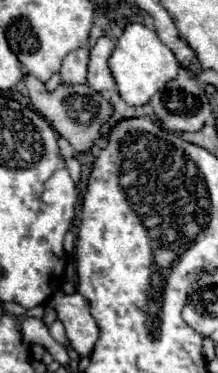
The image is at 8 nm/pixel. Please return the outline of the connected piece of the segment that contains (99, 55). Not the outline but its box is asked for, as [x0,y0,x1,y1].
[88,37,116,93]

